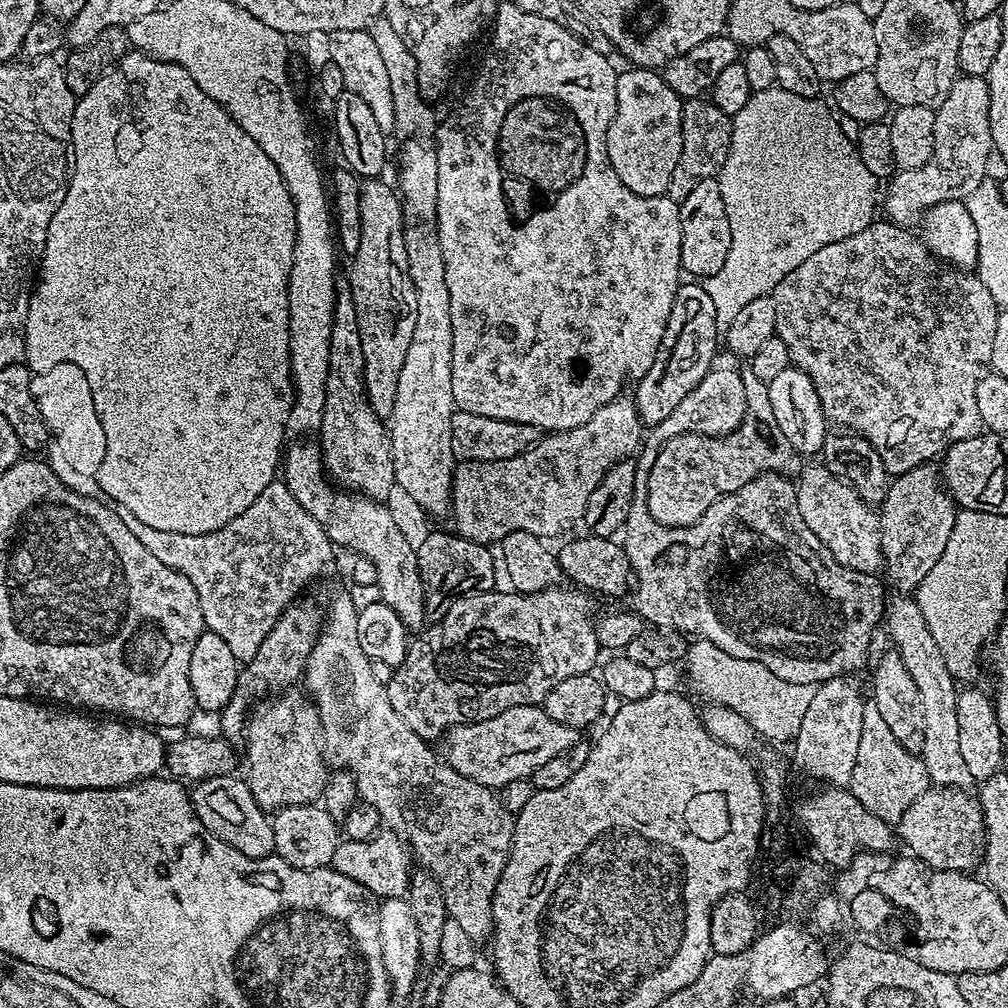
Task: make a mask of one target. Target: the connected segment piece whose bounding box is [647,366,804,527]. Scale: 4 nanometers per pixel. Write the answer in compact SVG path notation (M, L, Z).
M751 366L739 369L746 408L744 418L732 433L708 436L687 432L663 446L647 482L647 504L651 516L668 527L688 527L722 496L748 485L765 472L789 478L799 477L804 469L803 455L787 441L775 421L768 384L755 377Z

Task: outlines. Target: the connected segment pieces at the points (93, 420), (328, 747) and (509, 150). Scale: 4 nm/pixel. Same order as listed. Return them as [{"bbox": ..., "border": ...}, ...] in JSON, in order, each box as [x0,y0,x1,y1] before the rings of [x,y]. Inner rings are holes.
[{"bbox":[32,360,104,500],"border":[[[71,360],[53,363],[51,368],[37,371],[32,378],[32,393],[34,398],[40,402],[40,413],[44,415],[44,421],[48,423],[48,431],[51,436],[51,451],[47,453],[47,455],[49,454],[49,456],[46,456],[47,463],[51,464],[54,474],[58,474],[58,478],[62,478],[62,482],[66,482],[66,486],[70,486],[70,490],[98,500],[102,496],[99,480],[91,471],[83,472],[67,456],[68,448],[70,451],[76,452],[79,450],[80,444],[90,443],[92,436],[100,438],[104,434],[102,422],[96,417],[95,408],[90,406],[85,397],[84,400],[80,397],[80,392],[82,394],[87,393],[88,384],[84,381],[84,375],[80,367],[73,364]],[[68,432],[80,432],[76,436],[77,441],[72,440],[67,444],[64,439],[67,438]]]},{"bbox":[306,590,513,942],"border":[[[344,590],[344,592],[338,593],[337,596],[333,598],[332,605],[327,605],[326,619],[321,627],[320,637],[316,639],[316,644],[312,648],[310,655],[308,655],[308,663],[306,665],[308,690],[306,690],[306,692],[312,704],[315,705],[317,713],[320,715],[324,759],[333,769],[351,772],[354,782],[356,783],[357,797],[359,797],[363,803],[374,806],[374,810],[378,810],[381,821],[408,845],[415,863],[419,865],[423,871],[429,872],[430,875],[438,881],[440,889],[442,890],[442,898],[446,902],[449,920],[458,922],[458,926],[462,926],[462,930],[466,930],[466,934],[470,934],[472,940],[477,942],[487,941],[492,930],[492,899],[496,893],[496,887],[500,881],[502,870],[508,861],[508,853],[512,851],[513,813],[504,807],[501,797],[497,795],[493,789],[482,786],[478,782],[474,782],[470,778],[458,774],[443,759],[436,760],[435,754],[428,749],[431,748],[429,741],[423,740],[418,734],[414,734],[414,730],[410,730],[410,726],[406,726],[406,722],[402,722],[402,718],[398,718],[398,714],[394,714],[394,710],[390,706],[387,687],[382,682],[378,682],[378,679],[374,678],[373,671],[370,670],[371,661],[366,658],[366,654],[362,654],[362,646],[358,646],[358,630],[356,629],[357,611],[352,601],[351,591]]]},{"bbox":[434,2,682,434],"border":[[[511,2],[501,3],[491,29],[492,53],[485,58],[460,109],[444,121],[441,119],[434,132],[438,158],[436,225],[446,266],[446,287],[450,290],[450,326],[454,330],[452,397],[461,412],[482,414],[482,418],[500,418],[502,422],[520,422],[534,426],[544,434],[565,432],[574,426],[582,426],[582,422],[590,422],[598,410],[625,391],[627,380],[639,382],[644,379],[650,366],[656,364],[670,310],[682,283],[679,203],[666,194],[634,194],[634,190],[614,174],[606,150],[606,134],[616,113],[617,69],[612,69],[611,62],[598,49],[583,44],[564,26],[559,20],[526,14],[526,10]]]}]

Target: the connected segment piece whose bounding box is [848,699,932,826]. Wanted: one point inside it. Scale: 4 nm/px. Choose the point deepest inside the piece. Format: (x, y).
(887, 778)

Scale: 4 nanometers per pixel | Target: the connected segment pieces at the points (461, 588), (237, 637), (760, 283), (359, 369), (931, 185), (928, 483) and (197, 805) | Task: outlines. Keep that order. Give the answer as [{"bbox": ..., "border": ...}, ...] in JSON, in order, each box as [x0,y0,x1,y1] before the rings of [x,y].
[{"bbox":[416,532,498,621],"border":[[[432,532],[416,549],[418,570],[422,574],[424,591],[424,614],[429,621],[441,620],[444,612],[460,596],[474,592],[491,592],[497,587],[498,564],[492,561],[492,548],[487,544],[476,544],[465,536],[446,532]]]},{"bbox":[119,478,334,662],"border":[[[277,478],[258,494],[254,503],[242,510],[238,518],[226,522],[213,532],[206,534],[178,534],[174,530],[154,530],[154,526],[146,526],[146,522],[138,522],[134,514],[125,508],[119,514],[130,526],[130,534],[134,534],[163,564],[170,570],[178,570],[178,574],[186,574],[194,590],[198,590],[198,602],[202,602],[202,618],[205,629],[218,634],[230,646],[230,654],[234,654],[237,662],[247,662],[258,654],[258,648],[278,622],[280,616],[311,580],[316,580],[332,564],[334,545],[326,530],[298,503],[298,498],[290,494],[283,479]]]},{"bbox":[703,86,878,329],"border":[[[773,86],[753,92],[750,102],[732,117],[730,154],[718,177],[722,202],[726,202],[726,218],[730,218],[730,254],[726,254],[722,270],[703,281],[710,302],[714,302],[717,329],[728,329],[742,306],[754,302],[754,298],[775,292],[778,282],[798,270],[810,254],[822,250],[822,246],[830,246],[830,242],[842,242],[842,238],[866,230],[877,215],[878,180],[866,170],[857,145],[842,134],[839,119],[832,117],[827,106],[820,102]]]},{"bbox":[318,279,397,501],"border":[[[347,279],[336,282],[336,301],[334,302],[334,322],[330,332],[330,362],[326,378],[326,402],[322,410],[322,422],[318,433],[320,457],[324,459],[324,471],[339,487],[369,496],[371,500],[387,501],[391,492],[397,491],[394,474],[394,454],[392,444],[388,441],[388,429],[385,421],[374,410],[368,401],[364,389],[366,362],[362,358],[362,338],[358,334],[358,314],[354,312],[354,294],[350,294]]]},{"bbox":[882,74,994,226],"border":[[[963,74],[957,75],[956,81],[950,86],[950,94],[946,94],[946,102],[942,102],[937,108],[934,109],[936,114],[936,121],[934,122],[934,154],[930,158],[930,162],[926,162],[926,166],[918,166],[914,170],[900,170],[895,173],[887,181],[888,197],[883,197],[882,212],[887,219],[892,223],[901,226],[912,226],[923,217],[926,210],[930,210],[934,206],[938,206],[947,200],[962,200],[967,201],[970,194],[974,194],[974,190],[978,190],[978,186],[989,175],[988,163],[994,160],[994,149],[992,147],[992,135],[990,134],[990,90],[988,89],[988,82],[982,76],[965,76]]]},{"bbox":[878,463,958,590],"border":[[[931,463],[920,464],[914,470],[906,470],[904,476],[895,477],[888,485],[886,498],[879,505],[878,513],[881,524],[881,546],[884,552],[883,563],[886,571],[901,584],[901,589],[915,590],[934,570],[934,562],[942,558],[942,550],[946,550],[946,542],[950,542],[950,532],[954,530],[958,506],[944,487],[939,471]]]},{"bbox":[190,775,275,859],"border":[[[230,775],[201,780],[191,789],[190,795],[196,817],[219,841],[233,846],[234,850],[250,859],[261,859],[275,853],[271,819],[255,802],[245,779]]]}]

